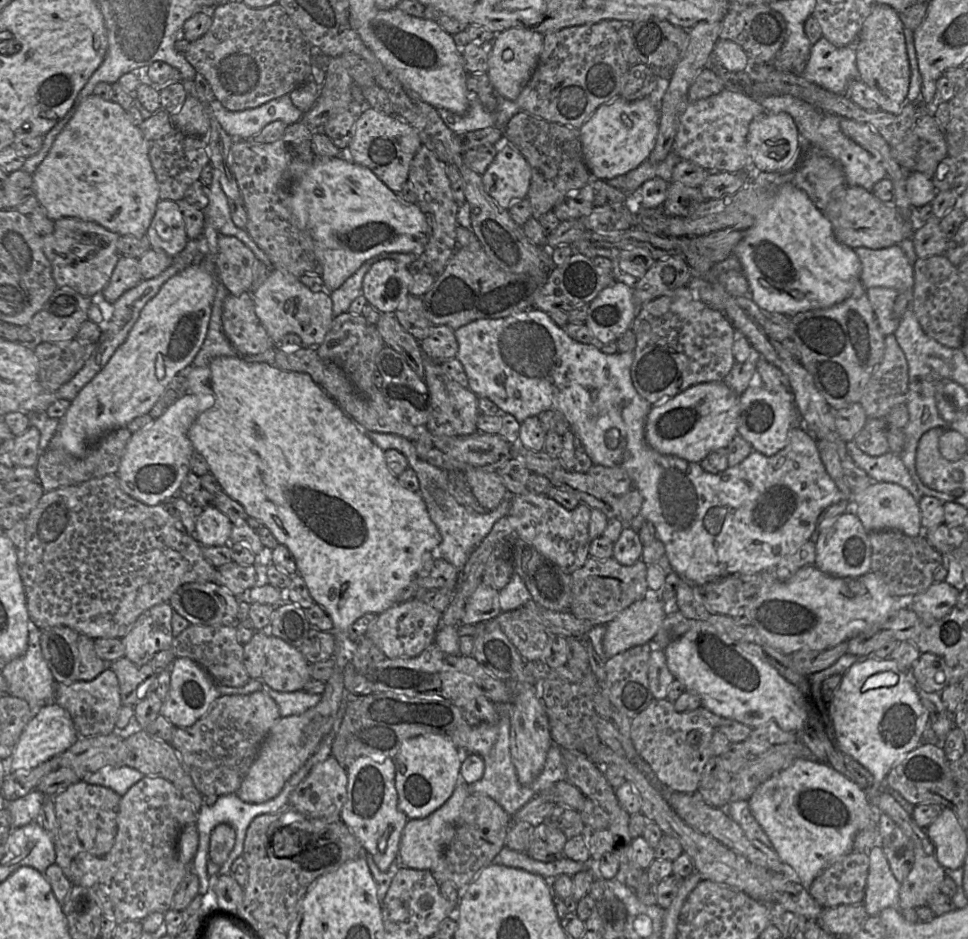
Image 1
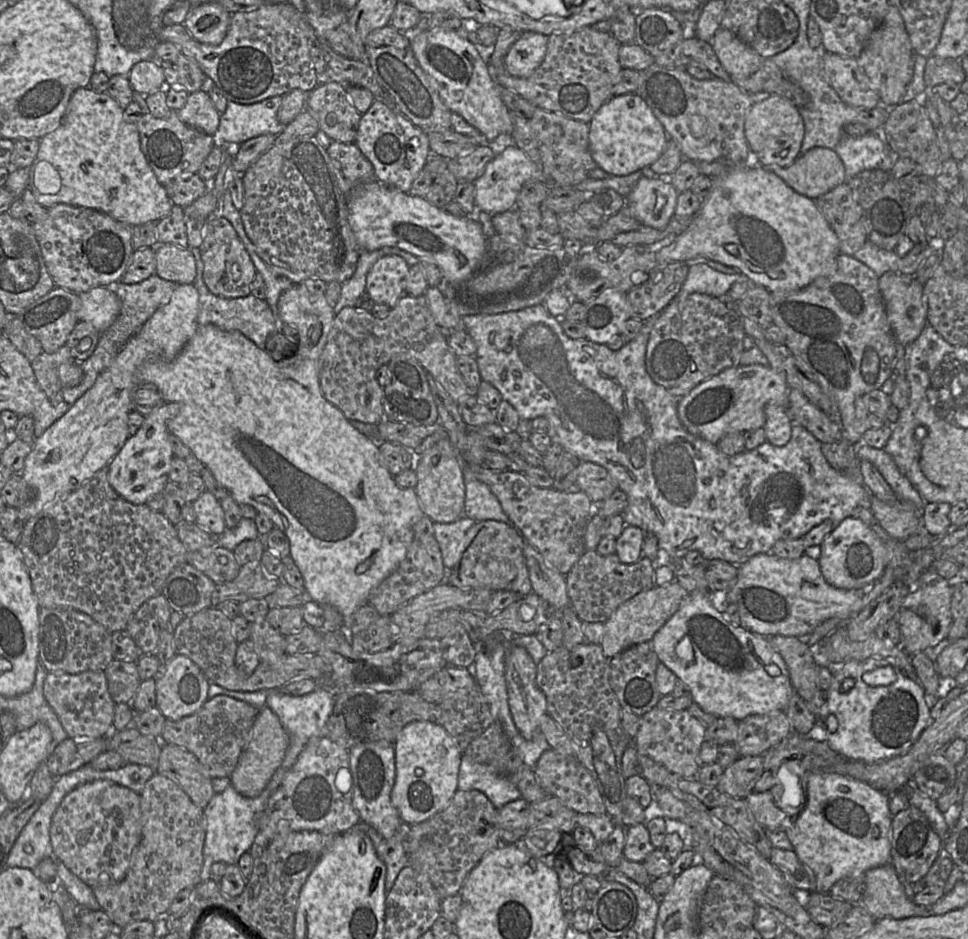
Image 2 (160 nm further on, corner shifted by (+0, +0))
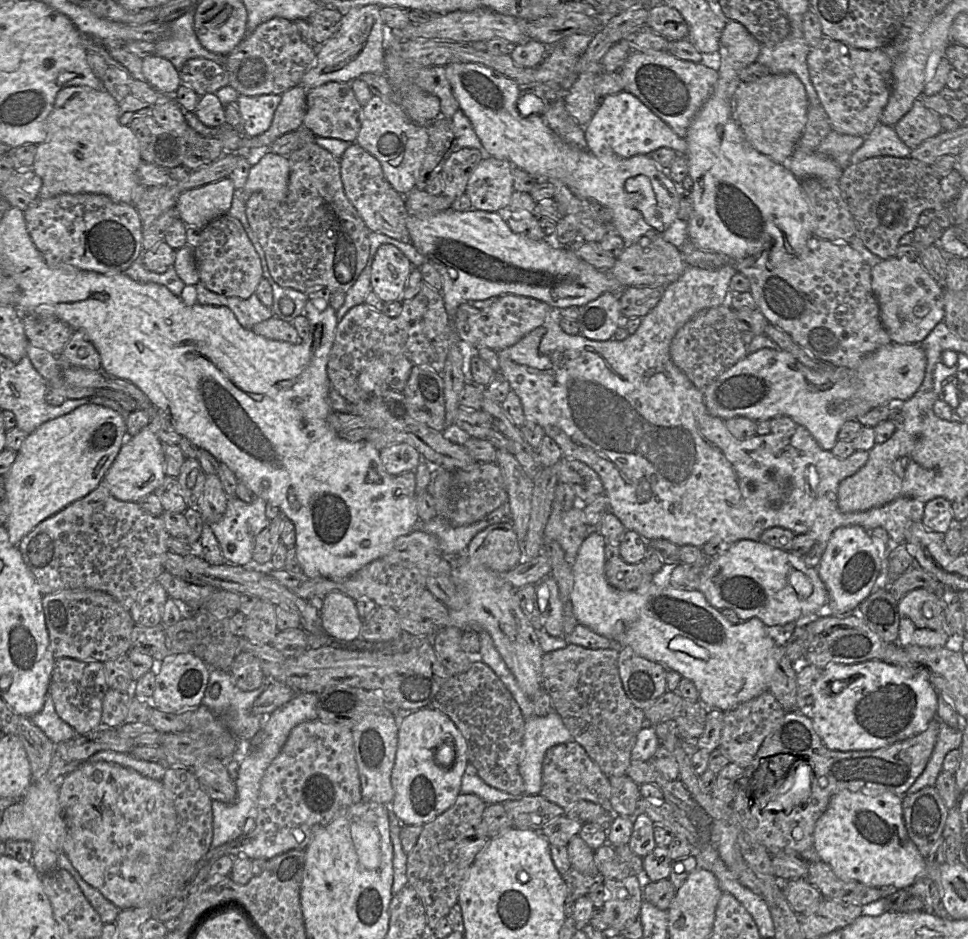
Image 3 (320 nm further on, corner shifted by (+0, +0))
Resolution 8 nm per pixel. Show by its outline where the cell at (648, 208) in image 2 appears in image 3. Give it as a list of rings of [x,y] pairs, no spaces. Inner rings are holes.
[[[451,63],[445,66],[445,73],[459,109],[469,118],[484,150],[491,157],[507,160],[513,167],[523,169],[538,179],[560,180],[578,197],[608,207],[613,213],[613,230],[623,239],[625,246],[637,242],[642,236],[662,236],[678,219],[680,196],[675,183],[650,156],[621,159],[614,153],[602,153],[601,157],[597,157],[588,150],[565,142],[549,128],[541,114],[523,116],[518,108],[518,101],[523,96],[522,88],[490,67],[477,63]]]

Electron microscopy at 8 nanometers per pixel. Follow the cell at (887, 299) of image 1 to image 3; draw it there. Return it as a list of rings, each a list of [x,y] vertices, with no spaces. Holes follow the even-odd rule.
[[[908,258],[883,259],[872,267],[872,289],[882,325],[894,343],[920,345],[935,326],[943,322],[944,289],[919,262]]]

